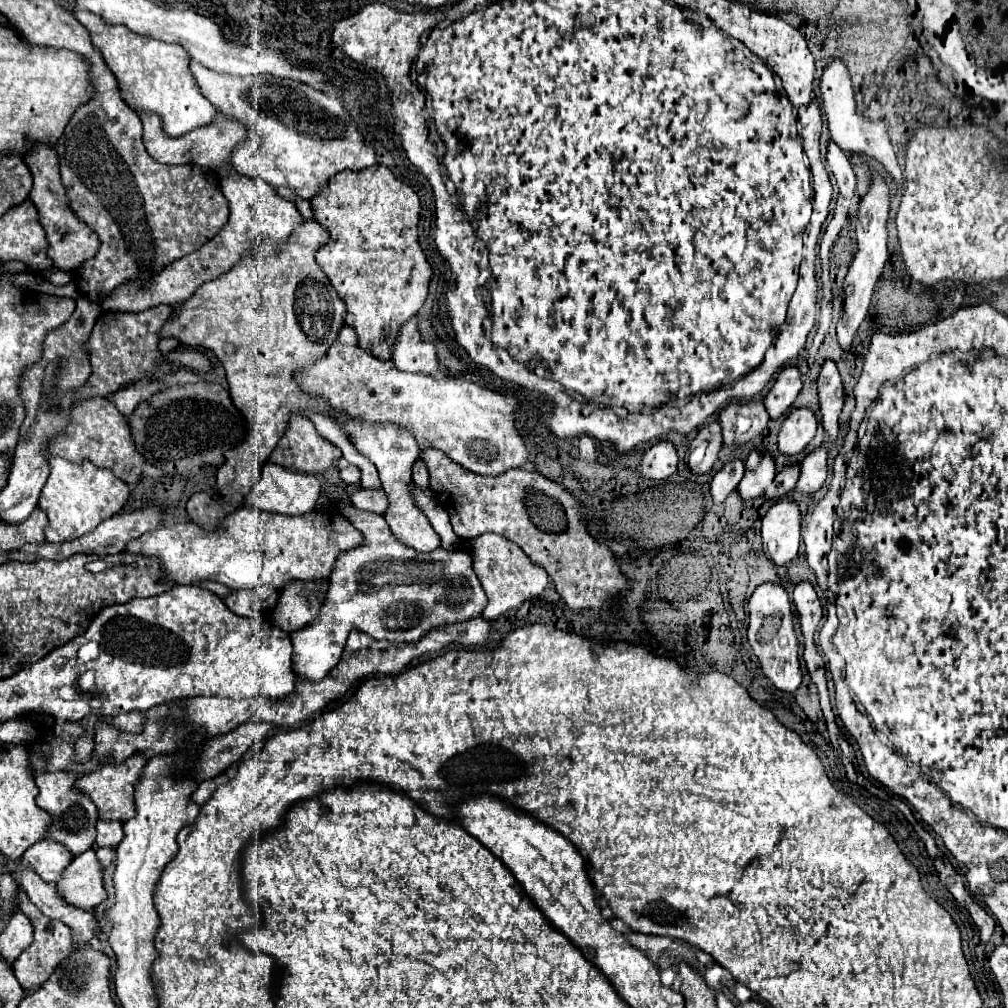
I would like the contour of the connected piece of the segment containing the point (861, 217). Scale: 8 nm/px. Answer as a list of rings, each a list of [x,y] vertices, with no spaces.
[[[872,172],[872,184],[866,196],[862,198],[858,206],[858,216],[856,216],[856,238],[858,238],[858,252],[848,268],[848,276],[844,280],[844,304],[842,304],[842,314],[838,320],[838,342],[844,350],[850,350],[852,340],[856,336],[858,326],[868,314],[870,298],[874,294],[874,288],[882,276],[884,264],[888,260],[888,248],[886,248],[886,220],[888,220],[888,210],[890,210],[890,188],[886,180],[878,174]]]

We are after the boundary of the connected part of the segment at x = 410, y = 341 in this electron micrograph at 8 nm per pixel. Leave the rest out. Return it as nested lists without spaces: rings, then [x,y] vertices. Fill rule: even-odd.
[[[414,316],[402,326],[398,334],[398,342],[394,344],[392,362],[396,364],[396,368],[404,372],[422,372],[428,376],[436,376],[440,368],[436,346],[432,342],[422,340],[420,332],[416,330],[416,324],[418,318]],[[406,326],[414,326],[414,328],[406,328]]]

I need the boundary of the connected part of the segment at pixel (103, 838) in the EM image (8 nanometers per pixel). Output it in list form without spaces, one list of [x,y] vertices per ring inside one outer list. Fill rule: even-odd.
[[[98,820],[96,824],[96,844],[98,846],[112,846],[116,848],[120,844],[120,840],[124,838],[124,832],[122,832],[122,824],[120,822],[106,822],[106,820]]]

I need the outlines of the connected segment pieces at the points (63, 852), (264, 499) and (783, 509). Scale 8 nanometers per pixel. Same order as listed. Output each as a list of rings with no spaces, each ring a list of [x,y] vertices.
[[[40,840],[22,854],[22,862],[42,876],[44,882],[58,882],[70,860],[72,854],[54,840]]]
[[[268,462],[264,466],[260,482],[250,492],[250,496],[246,500],[246,506],[256,506],[256,508],[262,508],[262,510],[268,510],[268,512],[278,512],[278,514],[288,514],[288,516],[306,514],[306,512],[314,510],[316,500],[320,498],[320,492],[322,492],[320,480],[318,482],[310,482],[310,478],[312,478],[310,474],[294,472],[294,470],[288,470],[284,466]]]
[[[794,498],[774,502],[762,518],[764,554],[778,566],[796,558],[800,548],[802,514]]]

